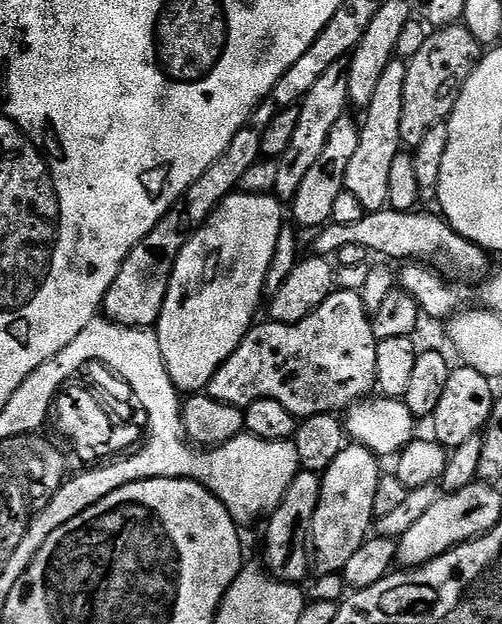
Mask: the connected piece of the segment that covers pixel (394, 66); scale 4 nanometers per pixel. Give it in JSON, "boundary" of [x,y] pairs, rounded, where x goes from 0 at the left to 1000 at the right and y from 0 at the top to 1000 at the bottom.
{"boundary":[[[787,93],[777,98],[773,112],[765,112],[749,151],[741,151],[741,163],[725,176],[729,188],[717,192],[717,234],[709,234],[709,247],[701,247],[701,260],[693,260],[689,280],[689,306],[709,311],[717,327],[731,340],[759,340],[775,329],[775,279],[781,256],[803,236],[797,221],[797,183],[805,178],[805,128],[809,125],[811,98]]]}

